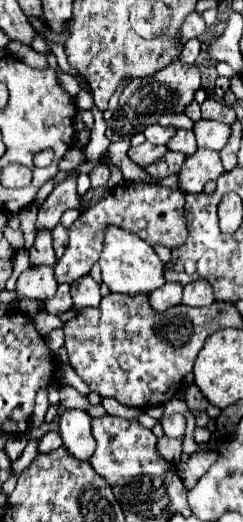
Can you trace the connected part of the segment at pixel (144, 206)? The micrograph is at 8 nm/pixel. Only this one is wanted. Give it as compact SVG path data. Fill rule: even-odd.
M127 181L105 193L107 199L101 199L97 205L85 209L79 219L69 227L69 243L63 257L55 263L55 281L57 283L73 283L85 275L89 275L91 267L99 261L105 231L109 225L115 225L123 231L131 231L151 247L179 247L187 239L187 223L185 223L185 195L173 189L167 189L157 183L143 181Z

